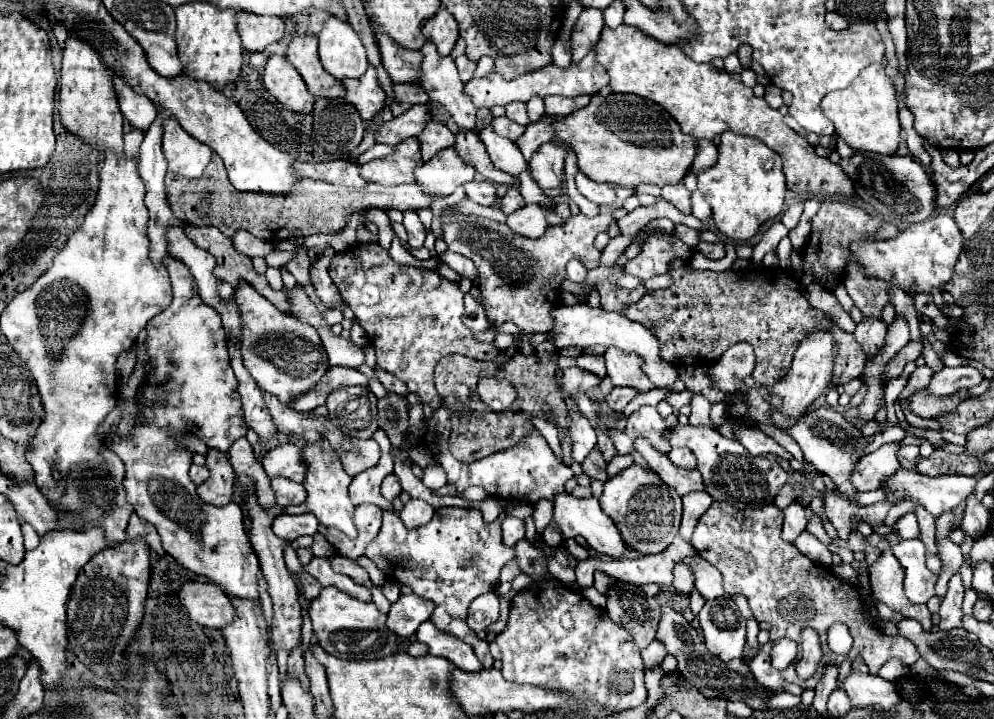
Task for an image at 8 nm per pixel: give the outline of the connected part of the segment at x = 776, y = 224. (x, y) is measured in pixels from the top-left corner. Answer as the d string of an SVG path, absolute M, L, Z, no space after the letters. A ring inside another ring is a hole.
M774 220L774 222L770 224L770 228L762 234L760 242L754 246L752 262L754 262L754 264L762 262L762 258L764 258L768 252L774 252L774 250L776 250L778 242L780 242L784 236L788 236L788 228L786 228L780 220Z

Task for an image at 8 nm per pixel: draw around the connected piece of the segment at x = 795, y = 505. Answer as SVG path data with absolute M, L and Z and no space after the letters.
M794 500L786 510L784 510L784 526L782 526L782 538L788 542L794 542L794 538L806 528L806 516L804 516L804 506Z

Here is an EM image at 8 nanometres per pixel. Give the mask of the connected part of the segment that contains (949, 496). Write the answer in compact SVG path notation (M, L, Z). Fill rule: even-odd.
M900 470L896 472L890 480L886 480L886 484L882 484L882 488L886 490L892 490L892 494L888 496L888 500L894 500L894 502L900 502L900 500L918 500L934 518L938 518L944 510L950 510L950 508L956 508L958 504L966 502L968 496L974 492L976 488L976 482L978 478L976 476L958 476L958 474L946 474L946 476L936 476L936 478L930 478L930 476L924 476L924 474L918 474L918 472L910 472L910 470Z

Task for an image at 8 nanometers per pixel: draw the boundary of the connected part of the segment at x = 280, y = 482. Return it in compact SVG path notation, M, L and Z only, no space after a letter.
M274 478L272 480L272 490L276 492L278 498L278 506L286 508L286 506L296 506L302 504L306 500L306 490L302 484L294 482L294 480L286 480L286 478Z

